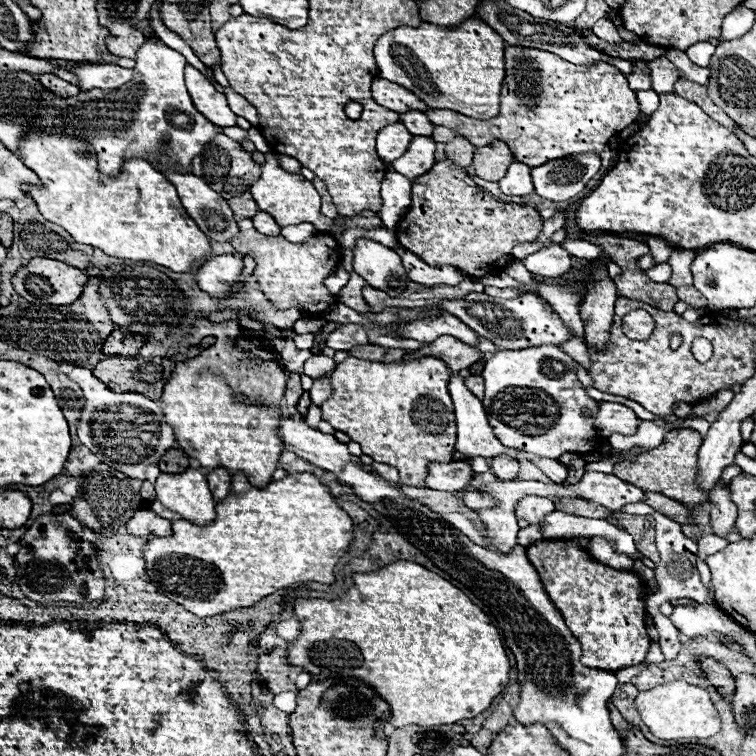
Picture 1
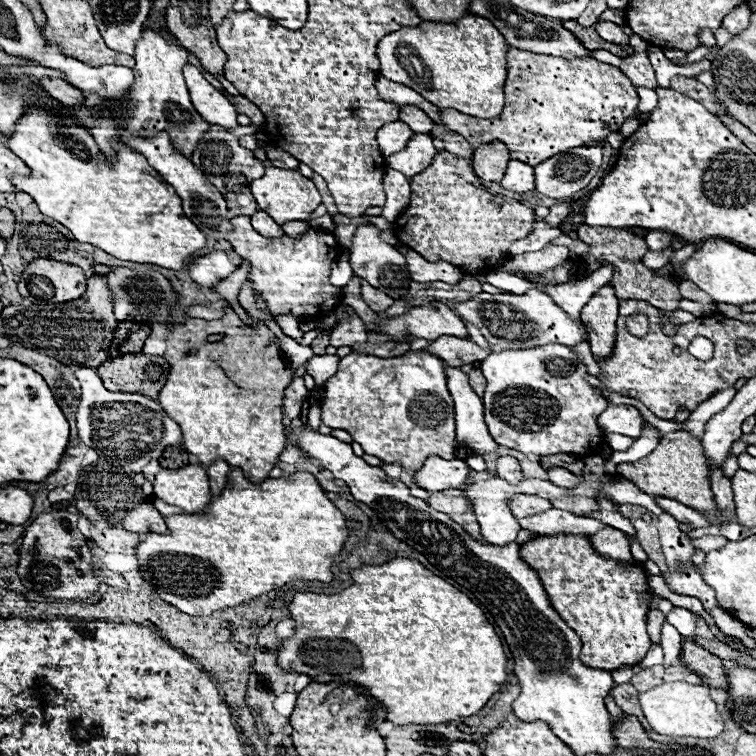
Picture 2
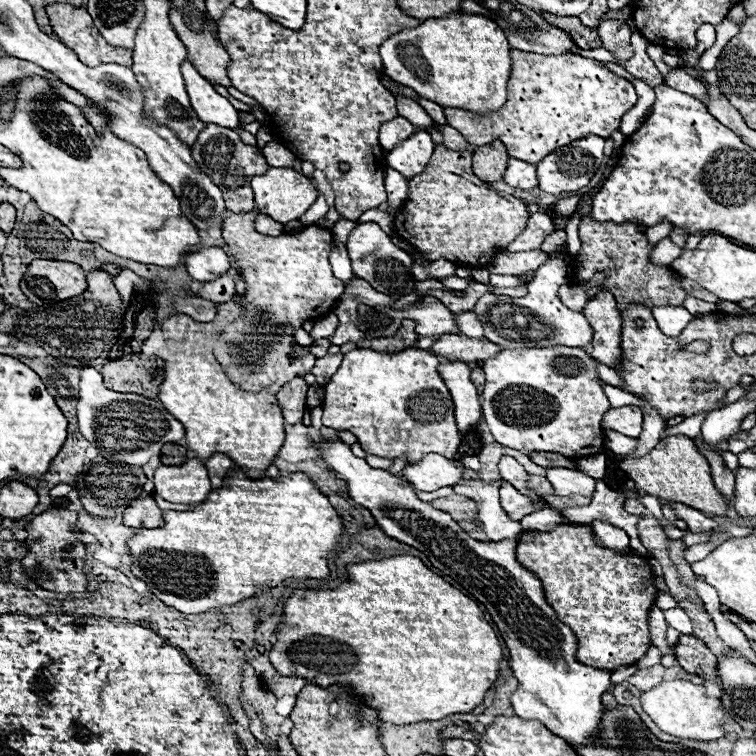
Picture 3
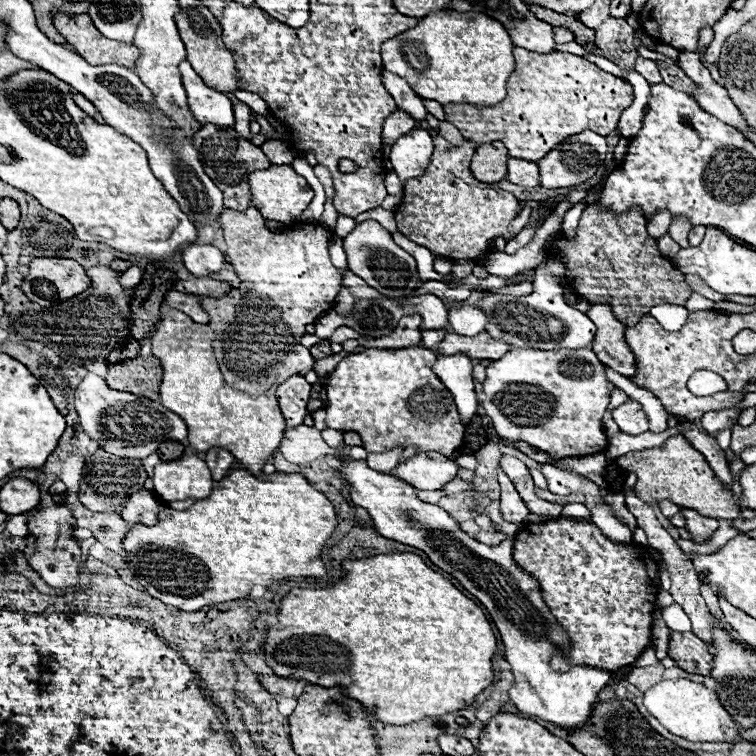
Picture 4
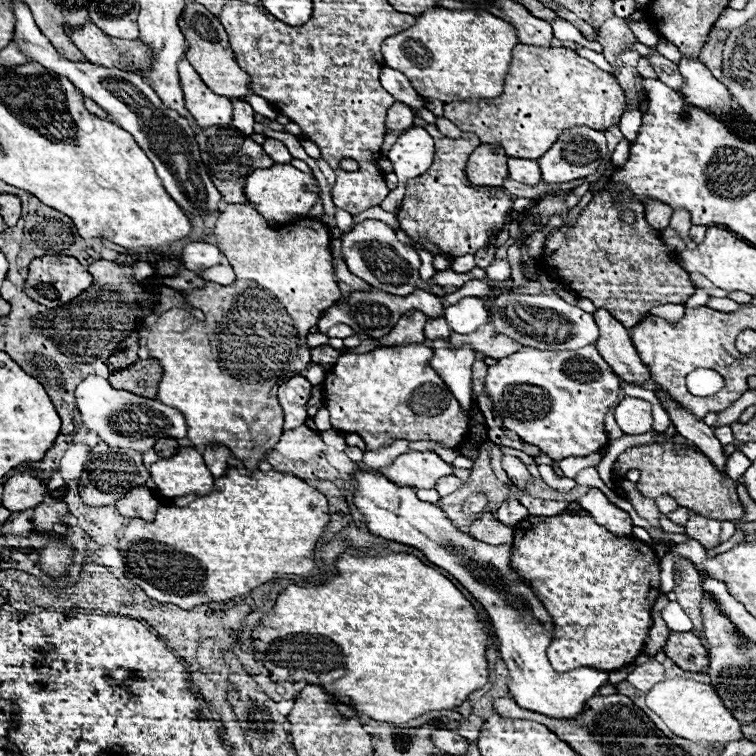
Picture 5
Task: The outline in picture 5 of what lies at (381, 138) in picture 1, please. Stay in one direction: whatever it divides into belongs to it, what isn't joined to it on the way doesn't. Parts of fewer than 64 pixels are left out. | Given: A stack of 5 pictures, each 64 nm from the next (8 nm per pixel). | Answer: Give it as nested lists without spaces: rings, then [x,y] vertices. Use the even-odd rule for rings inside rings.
[[[394,102],[392,108],[388,110],[388,118],[386,118],[386,128],[388,130],[406,130],[412,126],[412,120],[414,120],[414,112],[402,104],[402,102]]]

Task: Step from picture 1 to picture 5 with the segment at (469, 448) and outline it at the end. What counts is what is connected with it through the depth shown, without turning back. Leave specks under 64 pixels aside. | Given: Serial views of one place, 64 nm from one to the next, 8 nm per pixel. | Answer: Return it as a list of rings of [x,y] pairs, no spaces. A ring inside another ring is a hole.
[[[436,338],[432,342],[432,368],[442,376],[446,386],[452,390],[456,400],[462,404],[462,410],[468,412],[472,404],[472,362],[476,360],[476,352],[470,346],[450,348],[448,338]]]

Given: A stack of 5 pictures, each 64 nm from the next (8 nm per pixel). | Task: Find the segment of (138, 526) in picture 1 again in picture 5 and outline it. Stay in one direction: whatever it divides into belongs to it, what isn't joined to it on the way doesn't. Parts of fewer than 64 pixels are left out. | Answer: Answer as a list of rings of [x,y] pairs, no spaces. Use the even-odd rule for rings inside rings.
[[[146,486],[130,488],[118,502],[116,510],[126,518],[142,518],[142,520],[154,520],[154,514],[160,506],[160,498]]]

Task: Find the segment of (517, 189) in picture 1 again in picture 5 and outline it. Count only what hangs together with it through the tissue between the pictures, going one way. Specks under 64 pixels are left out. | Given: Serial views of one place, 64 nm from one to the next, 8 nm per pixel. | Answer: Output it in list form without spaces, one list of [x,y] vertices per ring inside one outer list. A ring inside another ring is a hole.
[[[508,158],[508,168],[510,168],[510,178],[516,182],[524,184],[538,184],[542,180],[540,168],[536,160],[522,160],[522,158]]]

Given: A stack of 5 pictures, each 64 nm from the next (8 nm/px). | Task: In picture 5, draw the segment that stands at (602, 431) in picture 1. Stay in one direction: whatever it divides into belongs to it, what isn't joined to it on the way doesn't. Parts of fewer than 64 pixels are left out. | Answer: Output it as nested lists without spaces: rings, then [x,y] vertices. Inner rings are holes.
[[[624,396],[614,410],[614,418],[624,434],[646,434],[652,430],[652,404],[642,398]]]

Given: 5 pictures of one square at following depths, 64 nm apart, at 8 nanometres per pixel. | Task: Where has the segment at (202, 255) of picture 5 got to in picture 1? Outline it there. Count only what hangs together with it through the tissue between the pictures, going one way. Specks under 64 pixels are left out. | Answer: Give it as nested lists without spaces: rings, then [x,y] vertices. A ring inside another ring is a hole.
[[[230,254],[208,258],[194,274],[198,286],[216,298],[230,298],[228,286],[236,282],[242,270],[242,260]]]

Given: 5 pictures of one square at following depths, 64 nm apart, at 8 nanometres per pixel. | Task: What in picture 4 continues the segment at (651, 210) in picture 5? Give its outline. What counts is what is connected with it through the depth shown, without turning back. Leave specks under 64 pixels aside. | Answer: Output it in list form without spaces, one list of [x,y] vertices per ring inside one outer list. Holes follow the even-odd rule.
[[[658,210],[658,212],[652,214],[650,220],[648,220],[648,232],[650,232],[654,238],[660,238],[662,234],[668,232],[670,220],[672,220],[672,214],[670,214],[668,210]]]

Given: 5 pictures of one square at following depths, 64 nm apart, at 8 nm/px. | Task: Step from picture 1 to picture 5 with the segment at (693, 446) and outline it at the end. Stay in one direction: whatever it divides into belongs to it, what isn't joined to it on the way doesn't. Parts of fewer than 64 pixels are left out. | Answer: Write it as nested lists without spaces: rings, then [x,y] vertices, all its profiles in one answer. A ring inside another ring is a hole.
[[[666,440],[662,444],[646,444],[628,448],[618,456],[612,464],[614,476],[626,476],[628,470],[640,470],[640,492],[648,498],[658,498],[662,494],[674,496],[678,506],[690,508],[692,512],[710,518],[710,520],[740,520],[744,516],[744,508],[736,494],[736,482],[722,474],[704,454],[700,452],[686,452],[678,456],[674,452],[674,442]]]

